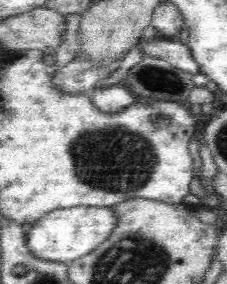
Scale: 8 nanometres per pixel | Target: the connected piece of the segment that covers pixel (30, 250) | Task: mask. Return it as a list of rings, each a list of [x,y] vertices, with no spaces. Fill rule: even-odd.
[[[80,205],[72,208],[57,209],[42,216],[25,233],[25,246],[27,253],[35,261],[56,262],[67,266],[74,260],[90,254],[102,242],[105,242],[114,226],[115,216],[111,207],[98,208]]]

